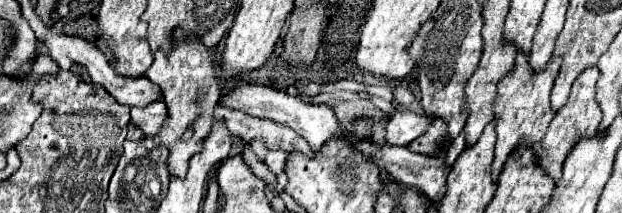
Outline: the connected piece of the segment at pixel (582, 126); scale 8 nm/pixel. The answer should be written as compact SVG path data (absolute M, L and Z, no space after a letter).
M588 67L586 71L580 73L580 77L574 81L572 85L572 93L568 103L558 111L558 115L550 121L550 127L542 139L542 143L534 145L534 159L536 163L544 169L546 175L550 175L554 181L558 181L562 177L562 165L570 153L570 149L574 149L574 141L578 141L578 137L592 137L602 121L602 111L598 109L598 103L594 101L594 91L596 91L596 81L600 77L598 67Z

